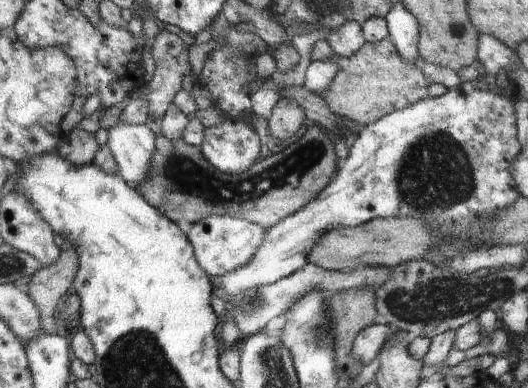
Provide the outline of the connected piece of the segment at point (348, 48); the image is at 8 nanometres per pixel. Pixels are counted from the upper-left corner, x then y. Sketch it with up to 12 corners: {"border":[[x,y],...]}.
{"border":[[356,20],[340,30],[330,28],[326,40],[343,61],[359,52],[366,41]]}

